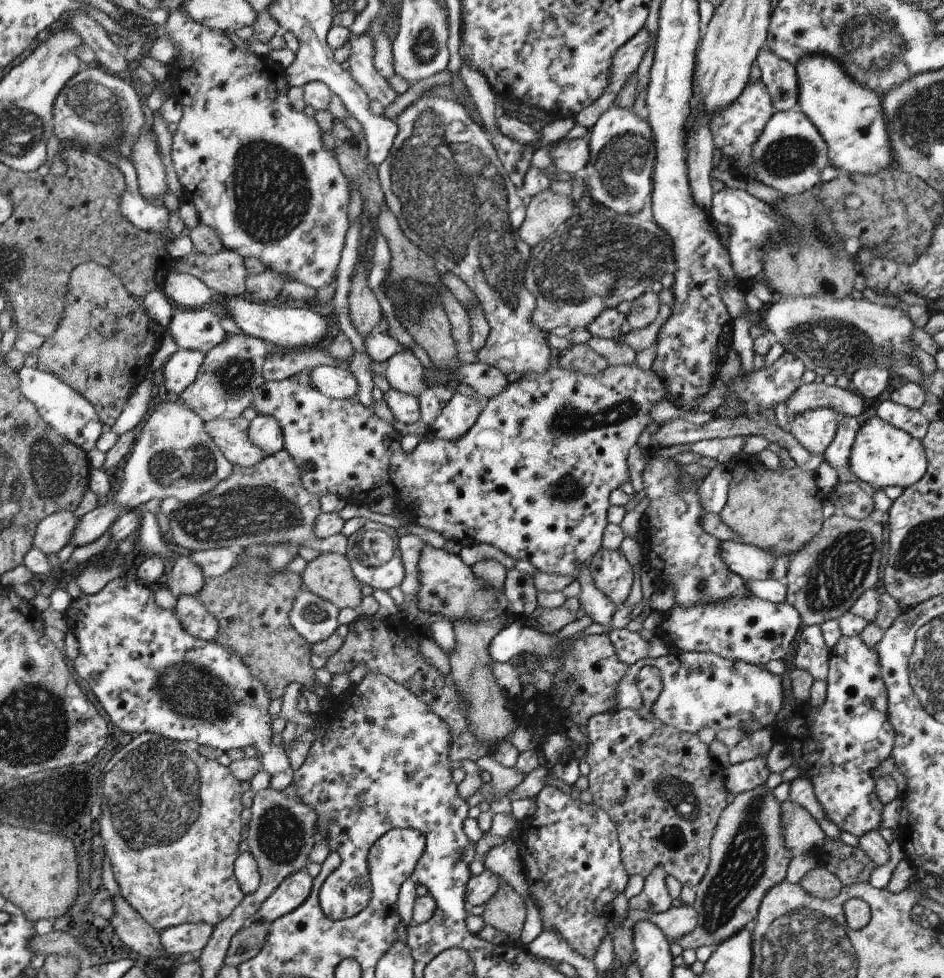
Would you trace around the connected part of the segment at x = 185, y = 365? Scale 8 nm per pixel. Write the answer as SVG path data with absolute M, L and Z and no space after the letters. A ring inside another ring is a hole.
M178 349L166 362L162 369L163 387L172 398L178 398L196 380L205 354L201 350Z

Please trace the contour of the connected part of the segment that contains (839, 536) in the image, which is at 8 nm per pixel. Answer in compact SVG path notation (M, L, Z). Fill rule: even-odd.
M837 511L824 521L820 532L792 556L784 579L787 603L800 613L804 626L821 626L827 620L838 620L863 592L874 588L880 578L882 534L885 534L884 528L871 516L856 520Z

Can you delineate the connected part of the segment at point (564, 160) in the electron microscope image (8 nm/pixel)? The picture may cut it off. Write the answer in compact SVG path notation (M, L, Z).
M584 138L560 139L551 152L552 170L572 174L585 168L589 158L589 144Z

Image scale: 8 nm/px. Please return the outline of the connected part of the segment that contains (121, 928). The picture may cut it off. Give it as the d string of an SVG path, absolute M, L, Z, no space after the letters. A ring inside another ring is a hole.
M122 895L112 896L112 901L115 911L110 922L117 937L130 950L138 952L138 955L153 957L164 951L160 932L147 923Z

